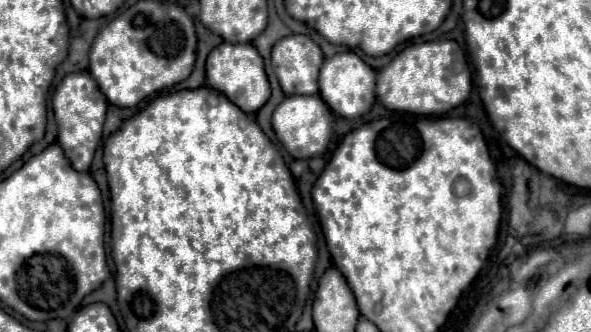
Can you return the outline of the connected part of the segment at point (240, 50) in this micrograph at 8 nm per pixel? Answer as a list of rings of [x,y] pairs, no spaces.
[[[227,42],[219,44],[207,56],[205,72],[207,72],[207,86],[229,96],[229,100],[233,100],[233,104],[237,104],[247,114],[255,114],[271,94],[269,80],[263,68],[263,58],[259,56],[253,44],[227,44]]]

